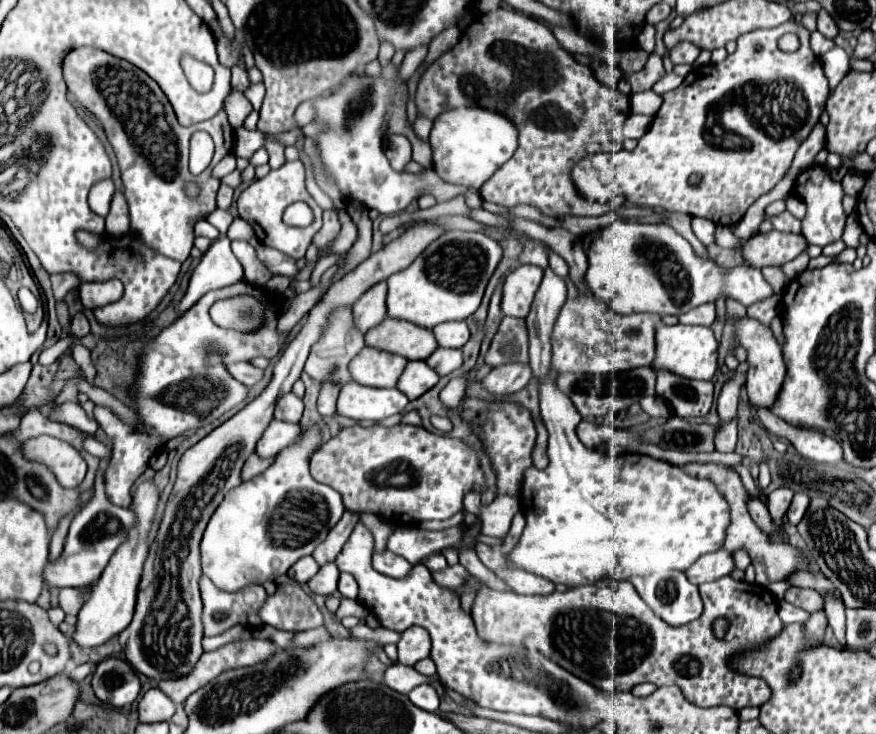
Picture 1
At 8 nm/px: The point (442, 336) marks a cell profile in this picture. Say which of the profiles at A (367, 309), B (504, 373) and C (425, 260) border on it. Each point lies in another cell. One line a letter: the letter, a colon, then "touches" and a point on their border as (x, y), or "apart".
A: apart
B: apart
C: touches (447, 321)

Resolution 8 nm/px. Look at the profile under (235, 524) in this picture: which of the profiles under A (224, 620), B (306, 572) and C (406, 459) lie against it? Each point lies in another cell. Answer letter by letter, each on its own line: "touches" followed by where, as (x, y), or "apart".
A: touches (227, 590)
B: touches (296, 561)
C: touches (323, 482)

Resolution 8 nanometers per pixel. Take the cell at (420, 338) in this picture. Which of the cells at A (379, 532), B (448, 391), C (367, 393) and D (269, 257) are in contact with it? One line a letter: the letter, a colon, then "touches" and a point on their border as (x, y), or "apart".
A: apart
B: apart
C: apart
D: apart

